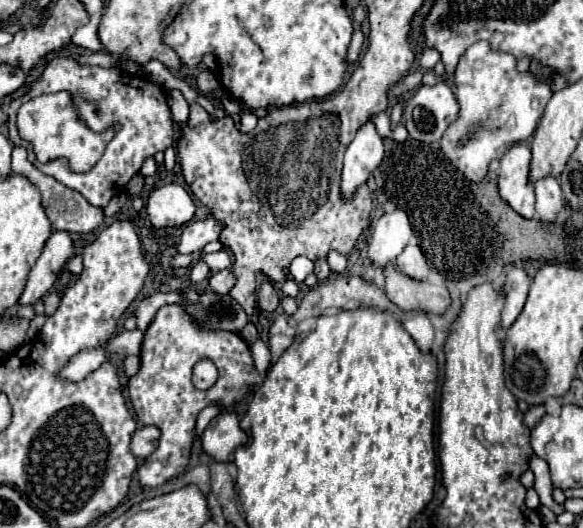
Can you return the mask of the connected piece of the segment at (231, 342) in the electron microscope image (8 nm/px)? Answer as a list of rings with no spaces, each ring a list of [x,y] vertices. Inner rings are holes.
[[[181,305],[161,307],[145,331],[141,367],[137,375],[129,377],[127,385],[129,401],[135,409],[137,419],[143,425],[155,425],[161,429],[155,453],[151,453],[137,471],[141,485],[159,487],[167,479],[181,475],[191,455],[193,427],[199,411],[209,403],[219,407],[233,405],[241,401],[253,385],[261,385],[261,375],[255,369],[249,345],[241,339],[239,333],[205,329],[193,321],[193,315],[189,315]],[[201,359],[211,359],[219,371],[217,383],[207,391],[197,389],[191,381],[193,367]]]

